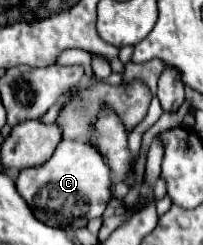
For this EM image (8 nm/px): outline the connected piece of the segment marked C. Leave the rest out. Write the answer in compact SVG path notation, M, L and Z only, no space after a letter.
M61 141L53 153L53 157L43 163L41 167L35 169L23 169L17 175L17 191L19 195L27 201L27 205L35 211L35 217L39 217L39 221L53 225L53 227L73 227L77 223L77 227L87 225L89 219L101 217L105 211L105 205L111 197L111 169L107 167L103 155L99 155L99 151L87 143L81 141Z

